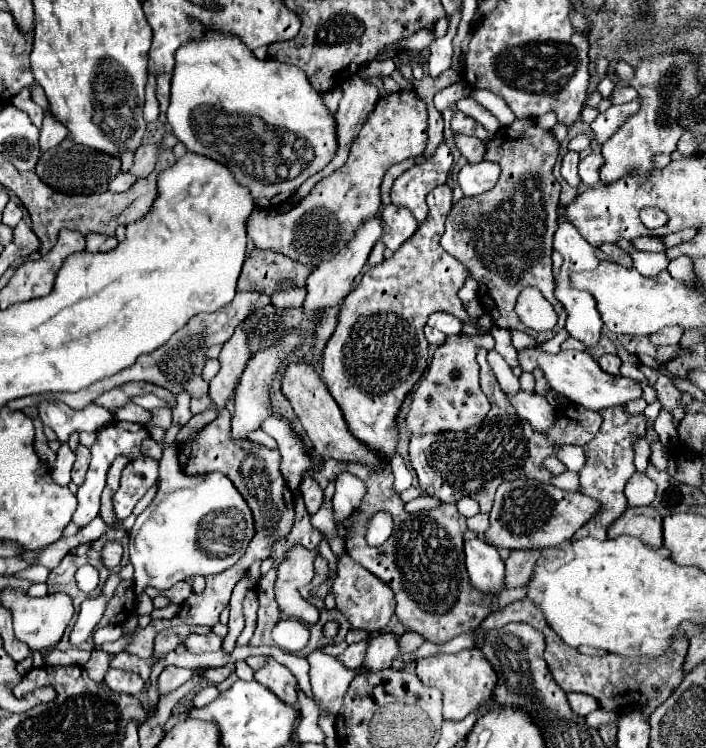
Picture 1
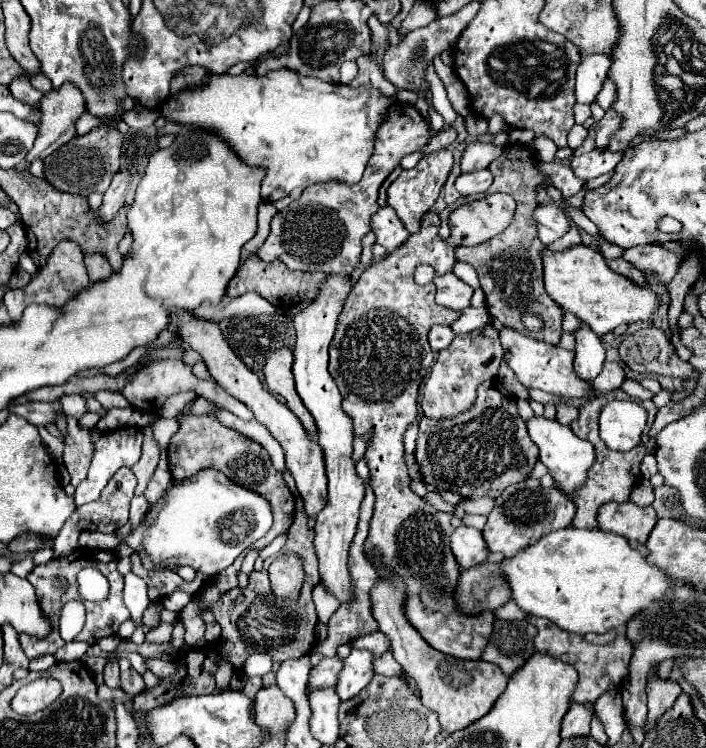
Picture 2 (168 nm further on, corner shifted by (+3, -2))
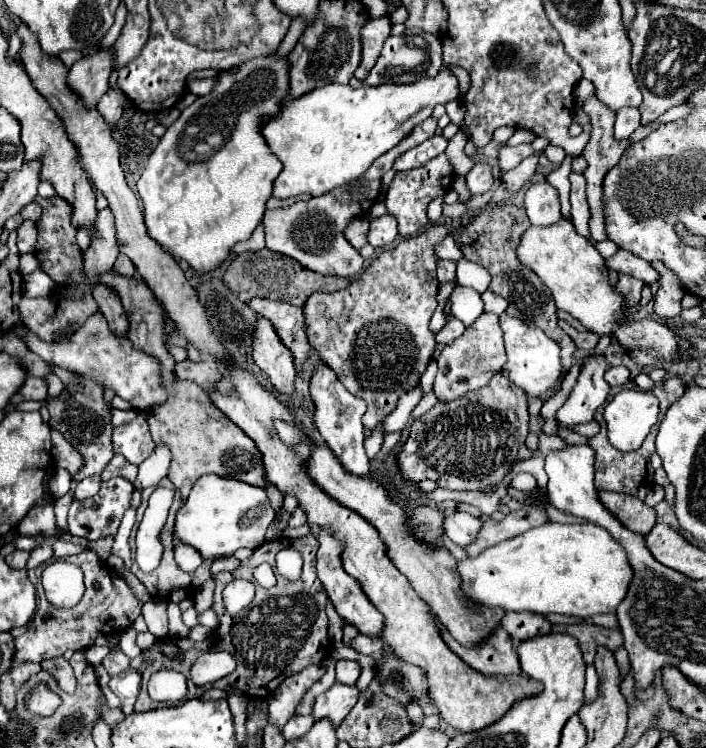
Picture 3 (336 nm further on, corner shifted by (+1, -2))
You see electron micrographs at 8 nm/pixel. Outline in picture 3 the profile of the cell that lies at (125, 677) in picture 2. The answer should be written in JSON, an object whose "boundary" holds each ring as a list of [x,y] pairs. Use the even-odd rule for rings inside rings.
{"boundary":[[[128,669],[110,679],[110,691],[120,699],[120,709],[124,715],[134,711],[134,701],[140,691],[140,675],[134,669]]]}

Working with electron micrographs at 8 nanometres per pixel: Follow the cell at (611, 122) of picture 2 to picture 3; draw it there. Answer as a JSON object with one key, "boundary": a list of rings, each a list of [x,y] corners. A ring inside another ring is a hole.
{"boundary":[[[622,107],[616,111],[614,123],[614,137],[628,139],[640,127],[640,111],[638,108]]]}

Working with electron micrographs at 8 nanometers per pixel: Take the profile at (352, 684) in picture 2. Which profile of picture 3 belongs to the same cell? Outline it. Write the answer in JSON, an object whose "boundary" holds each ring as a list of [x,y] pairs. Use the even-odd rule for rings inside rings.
{"boundary":[[[336,683],[332,689],[328,689],[326,693],[322,693],[314,707],[312,707],[312,717],[314,721],[320,721],[320,719],[330,719],[332,727],[338,729],[338,725],[342,723],[342,719],[350,713],[352,705],[358,701],[358,687],[356,685],[342,685],[342,683]]]}

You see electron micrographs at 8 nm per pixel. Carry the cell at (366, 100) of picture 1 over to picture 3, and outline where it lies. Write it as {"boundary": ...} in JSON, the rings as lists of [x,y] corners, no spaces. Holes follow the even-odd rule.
{"boundary":[[[384,13],[382,17],[376,19],[368,19],[366,25],[362,27],[362,61],[354,73],[356,79],[364,79],[366,73],[374,67],[374,61],[378,59],[384,41],[390,37],[390,29],[392,29],[392,17],[390,13]]]}

